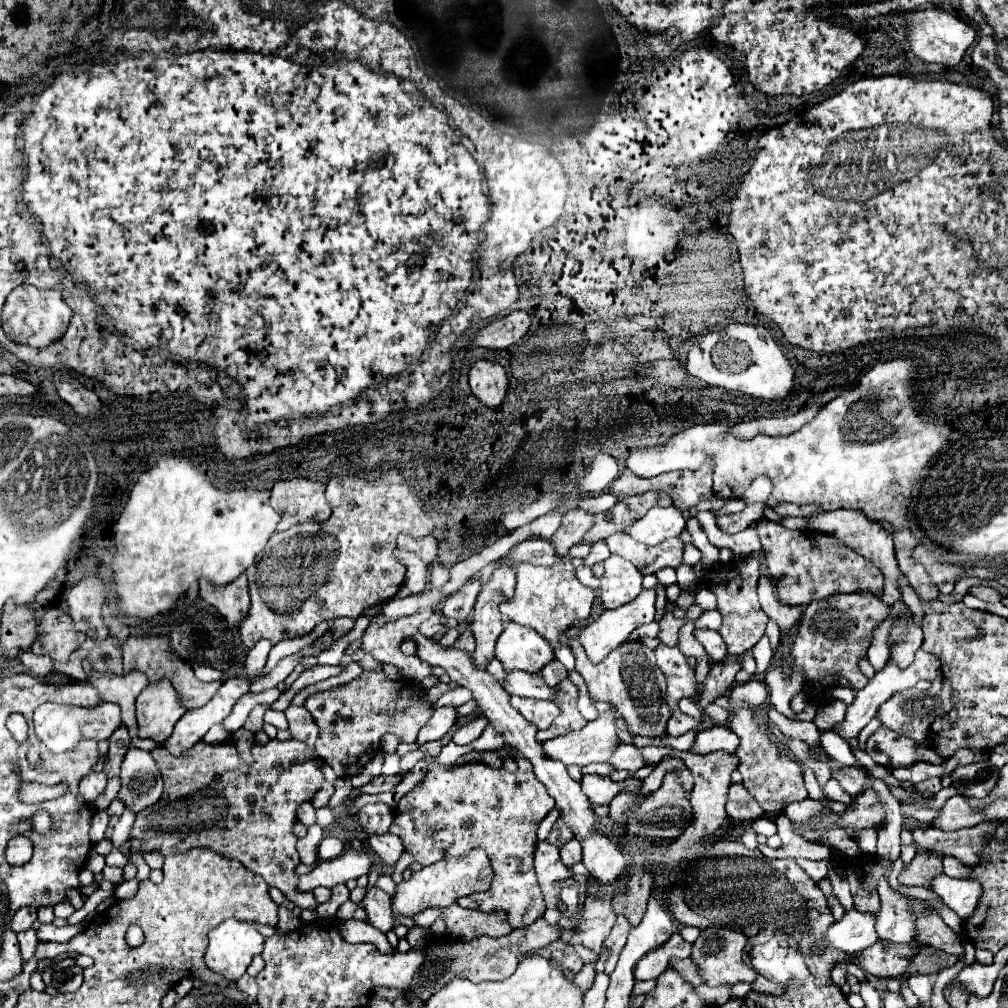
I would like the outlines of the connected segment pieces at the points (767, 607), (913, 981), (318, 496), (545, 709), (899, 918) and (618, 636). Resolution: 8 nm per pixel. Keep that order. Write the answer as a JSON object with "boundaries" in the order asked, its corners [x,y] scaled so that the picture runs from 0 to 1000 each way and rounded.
{"boundaries":[[[[753,563],[753,597],[755,603],[763,613],[767,613],[775,627],[781,627],[785,621],[789,621],[795,613],[795,603],[787,603],[781,599],[775,599],[773,593],[769,591],[769,579],[765,579],[765,571],[761,571],[761,563]]],[[[918,966],[902,968],[902,980],[906,982],[906,986],[908,986],[914,994],[924,992],[924,982],[926,982],[926,976],[924,976],[924,970],[922,970],[922,968],[918,968]]],[[[309,474],[275,478],[269,486],[269,502],[279,510],[277,526],[305,516],[320,518],[328,512],[328,502],[322,496],[322,482]]],[[[507,690],[506,697],[519,708],[521,714],[527,714],[527,718],[533,720],[533,724],[545,722],[545,718],[555,708],[555,702],[545,694],[527,694],[527,692]]],[[[878,873],[872,877],[872,889],[874,905],[868,915],[872,933],[892,937],[904,935],[908,929],[908,909],[904,901],[904,891],[884,883]]],[[[638,585],[630,595],[622,597],[622,599],[618,599],[618,601],[614,601],[610,605],[598,605],[598,609],[590,617],[582,619],[574,627],[574,637],[578,639],[578,643],[580,643],[582,651],[586,653],[586,657],[592,659],[606,645],[610,645],[614,639],[618,639],[628,625],[632,625],[638,619],[644,619],[648,615],[648,609],[650,609],[650,585]]]]}

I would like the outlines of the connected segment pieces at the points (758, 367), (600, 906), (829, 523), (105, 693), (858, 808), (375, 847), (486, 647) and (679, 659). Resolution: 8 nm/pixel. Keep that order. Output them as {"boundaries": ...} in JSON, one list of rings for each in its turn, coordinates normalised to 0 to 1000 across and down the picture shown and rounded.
{"boundaries":[[[[725,321],[711,329],[693,333],[684,347],[682,369],[697,379],[707,375],[719,385],[753,393],[757,397],[777,395],[787,385],[787,365],[769,341],[765,329],[757,323],[745,321]]],[[[582,889],[580,919],[576,925],[572,923],[566,937],[578,937],[580,940],[586,940],[588,944],[594,946],[598,933],[604,929],[610,913],[612,913],[612,905],[608,905],[606,891]]],[[[824,506],[824,508],[816,508],[816,510],[807,510],[803,512],[803,520],[807,526],[816,528],[816,530],[824,530],[830,532],[832,536],[836,536],[838,540],[842,540],[846,546],[850,546],[852,550],[860,552],[864,558],[868,558],[878,573],[890,577],[892,573],[892,563],[888,558],[888,548],[886,548],[886,534],[870,520],[870,518],[862,518],[856,508],[848,508],[848,506]]],[[[82,655],[82,663],[86,667],[86,675],[100,687],[102,696],[114,696],[120,700],[120,712],[130,728],[133,740],[148,746],[158,741],[160,738],[152,734],[139,733],[134,722],[134,694],[148,679],[146,671],[142,671],[142,667],[126,667],[122,671],[112,667],[98,667],[90,661],[88,655]]],[[[866,782],[856,784],[844,798],[844,806],[836,808],[828,819],[836,821],[842,829],[846,829],[850,823],[858,821],[870,821],[878,813],[878,800],[872,796],[872,790]]],[[[384,825],[382,829],[366,829],[366,839],[370,845],[374,845],[380,855],[392,857],[400,845],[400,835],[396,829]]],[[[495,556],[487,573],[477,581],[477,587],[473,591],[473,597],[469,601],[467,607],[467,625],[471,629],[473,635],[473,643],[469,647],[469,657],[473,663],[481,663],[485,659],[485,655],[491,651],[491,637],[495,633],[495,629],[499,627],[499,619],[497,619],[497,609],[495,609],[495,599],[499,595],[505,595],[509,591],[511,585],[511,567],[513,567],[513,560],[505,560],[503,556]]],[[[654,639],[650,643],[652,649],[652,661],[658,665],[662,675],[662,700],[664,704],[672,704],[672,698],[676,692],[689,694],[693,688],[691,677],[689,677],[689,663],[684,661],[682,651],[670,641],[664,643],[660,639]]]]}

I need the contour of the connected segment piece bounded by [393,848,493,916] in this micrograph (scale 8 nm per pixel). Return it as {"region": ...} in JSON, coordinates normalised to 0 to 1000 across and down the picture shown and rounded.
{"region":[[[469,841],[469,845],[463,845],[463,849],[459,851],[439,851],[428,859],[418,861],[416,865],[410,865],[406,873],[394,877],[394,885],[390,889],[390,903],[398,909],[410,909],[422,901],[441,901],[451,897],[459,889],[483,883],[487,873],[489,863],[483,845],[479,845],[479,841]]]}

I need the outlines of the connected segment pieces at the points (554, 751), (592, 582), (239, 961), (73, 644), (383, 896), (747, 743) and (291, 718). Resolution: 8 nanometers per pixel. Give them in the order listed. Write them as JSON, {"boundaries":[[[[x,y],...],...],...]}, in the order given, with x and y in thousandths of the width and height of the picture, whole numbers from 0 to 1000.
{"boundaries":[[[[594,706],[592,714],[580,718],[580,722],[547,732],[539,738],[539,746],[561,760],[580,760],[586,756],[604,756],[614,740],[610,706]]],[[[575,562],[574,564],[571,565],[571,571],[579,581],[588,583],[589,585],[594,584],[595,576],[588,570],[585,563]]],[[[227,911],[207,925],[203,954],[211,964],[235,972],[243,966],[251,948],[259,944],[261,929],[247,915]]],[[[51,603],[43,609],[39,619],[39,631],[31,640],[31,646],[37,650],[49,649],[53,655],[66,657],[68,649],[84,637],[84,629],[74,625],[72,613],[59,605]]],[[[366,879],[358,899],[366,907],[366,915],[376,921],[378,925],[386,925],[390,921],[390,905],[388,905],[388,891],[384,885],[376,883],[374,879]]],[[[733,700],[727,704],[727,710],[723,714],[727,726],[734,732],[734,738],[729,748],[733,752],[731,764],[737,770],[737,780],[743,784],[743,788],[755,798],[759,806],[775,806],[777,796],[793,796],[801,792],[801,782],[797,776],[795,760],[793,756],[773,744],[773,738],[765,732],[759,718],[753,718],[749,712],[749,704],[743,700]]],[[[287,700],[283,704],[283,710],[285,710],[285,716],[287,716],[289,732],[297,734],[297,736],[303,736],[305,744],[311,746],[311,738],[314,734],[316,724],[314,724],[309,708],[301,700]]]]}

